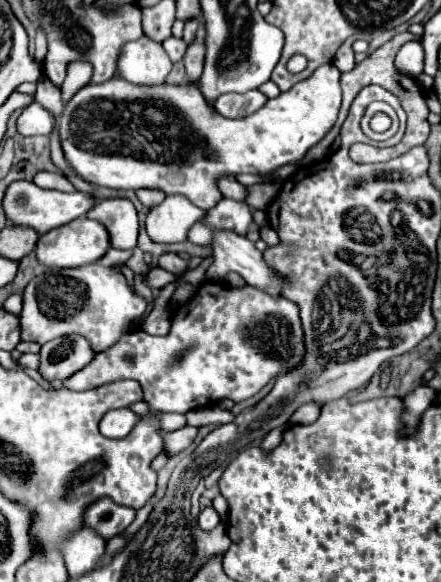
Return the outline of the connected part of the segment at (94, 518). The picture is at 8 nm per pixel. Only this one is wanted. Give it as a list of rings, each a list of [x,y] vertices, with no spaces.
[[[110,498],[94,500],[84,512],[84,526],[92,528],[104,540],[122,534],[134,522],[134,508],[120,506]]]

